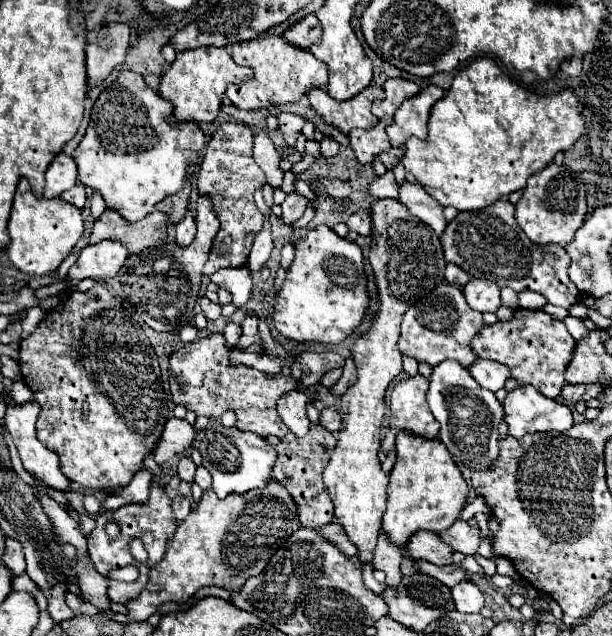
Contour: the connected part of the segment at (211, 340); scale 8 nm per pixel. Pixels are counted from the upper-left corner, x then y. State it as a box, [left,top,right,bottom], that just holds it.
[169,334,297,438]

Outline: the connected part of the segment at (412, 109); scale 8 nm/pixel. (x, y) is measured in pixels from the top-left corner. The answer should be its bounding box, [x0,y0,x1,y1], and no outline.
[387,86,445,146]

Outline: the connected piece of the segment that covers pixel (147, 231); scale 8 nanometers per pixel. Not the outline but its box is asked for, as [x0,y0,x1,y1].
[91,210,195,254]

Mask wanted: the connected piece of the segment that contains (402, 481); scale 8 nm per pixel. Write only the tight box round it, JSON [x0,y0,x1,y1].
[383,434,467,548]

